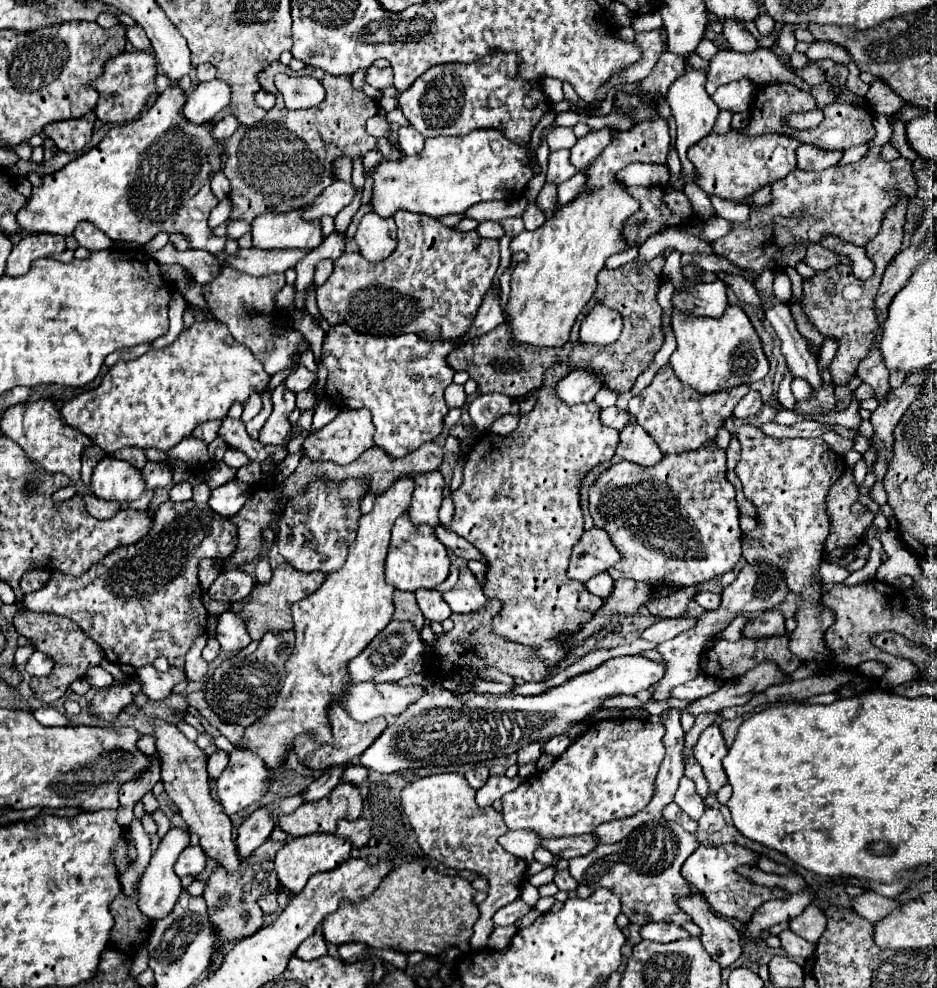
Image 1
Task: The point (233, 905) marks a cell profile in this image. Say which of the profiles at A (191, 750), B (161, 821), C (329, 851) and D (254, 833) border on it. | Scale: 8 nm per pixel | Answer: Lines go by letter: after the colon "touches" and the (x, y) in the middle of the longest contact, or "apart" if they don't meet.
A: touches (230, 871)
B: apart
C: touches (274, 863)
D: touches (253, 850)

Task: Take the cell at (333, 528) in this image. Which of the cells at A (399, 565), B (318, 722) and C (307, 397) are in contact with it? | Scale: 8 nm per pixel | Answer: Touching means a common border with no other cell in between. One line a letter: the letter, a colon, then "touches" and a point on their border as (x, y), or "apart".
A: apart
B: touches (348, 548)
C: apart

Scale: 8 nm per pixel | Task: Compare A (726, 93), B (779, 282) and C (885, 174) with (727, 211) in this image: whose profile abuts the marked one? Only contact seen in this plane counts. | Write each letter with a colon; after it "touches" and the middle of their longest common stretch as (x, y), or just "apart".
A: apart
B: apart
C: touches (745, 221)

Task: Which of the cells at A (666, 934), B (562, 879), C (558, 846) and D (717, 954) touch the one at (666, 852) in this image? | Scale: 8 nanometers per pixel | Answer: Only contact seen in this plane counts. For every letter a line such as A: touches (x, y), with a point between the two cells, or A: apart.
A: touches (663, 921)
B: touches (572, 877)
C: touches (585, 854)
D: touches (681, 906)

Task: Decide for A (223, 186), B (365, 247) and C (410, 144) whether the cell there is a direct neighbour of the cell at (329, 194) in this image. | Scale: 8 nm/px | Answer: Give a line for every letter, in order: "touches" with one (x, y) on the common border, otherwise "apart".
A: apart
B: apart
C: apart

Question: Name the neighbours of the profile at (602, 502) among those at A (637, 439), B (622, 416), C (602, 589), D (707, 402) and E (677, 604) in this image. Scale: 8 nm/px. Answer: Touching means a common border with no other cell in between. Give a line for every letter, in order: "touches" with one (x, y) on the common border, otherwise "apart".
A: touches (638, 463)
B: apart
C: touches (610, 576)
D: touches (689, 450)
E: touches (687, 587)

